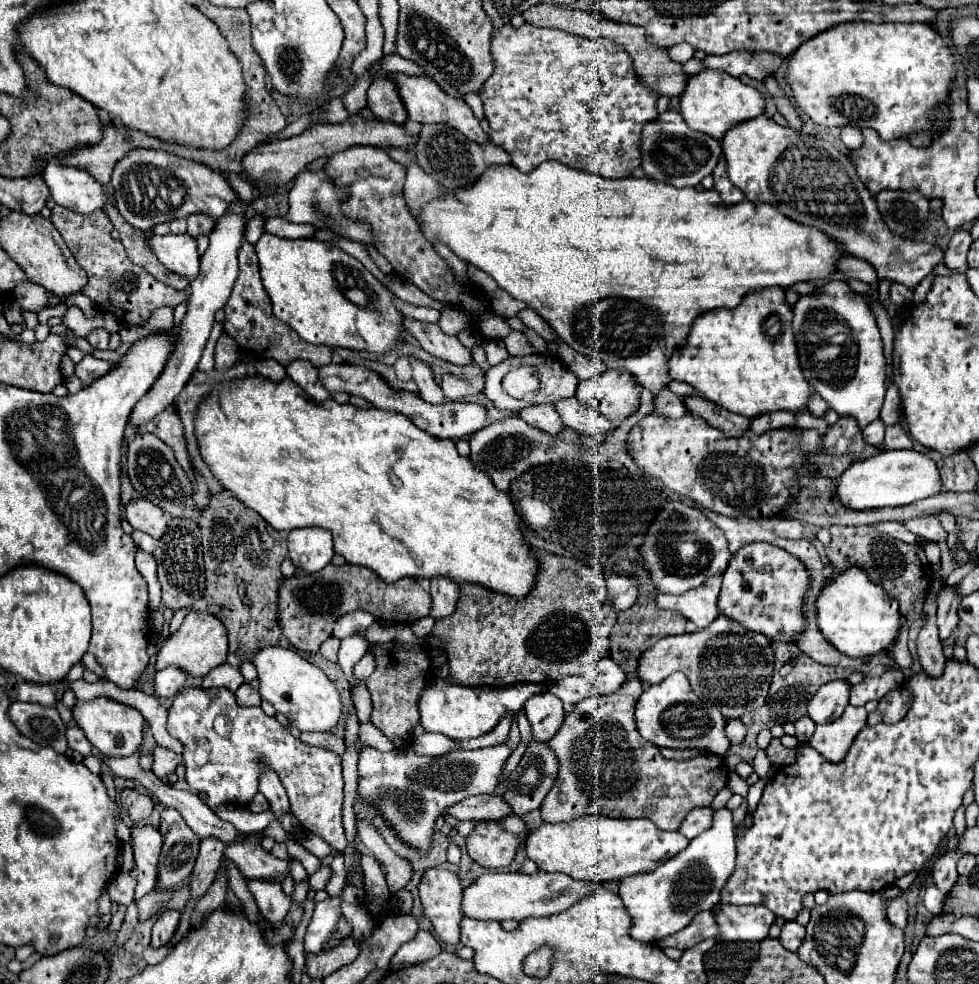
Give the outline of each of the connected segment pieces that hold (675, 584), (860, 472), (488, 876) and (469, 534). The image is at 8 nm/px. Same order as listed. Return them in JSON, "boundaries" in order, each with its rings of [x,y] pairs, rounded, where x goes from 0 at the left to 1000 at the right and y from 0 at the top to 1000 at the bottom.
{"boundaries":[[[[682,509],[664,534],[664,540],[656,554],[656,566],[674,603],[697,605],[703,599],[719,592],[723,586],[737,584],[742,580],[744,554],[740,542],[713,517],[707,517],[695,509]]],[[[901,458],[893,464],[872,468],[856,487],[854,487],[854,505],[862,515],[880,519],[880,517],[901,517],[901,515],[921,515],[962,499],[962,487],[956,477],[956,471],[938,460],[930,458]]],[[[550,885],[545,889],[537,887],[494,887],[482,899],[474,903],[472,912],[472,930],[480,934],[503,934],[517,936],[527,934],[533,936],[537,932],[560,932],[570,926],[578,926],[597,910],[609,903],[607,897],[586,895],[576,887],[556,887]]],[[[257,381],[237,389],[229,389],[221,393],[215,403],[208,405],[200,424],[200,444],[202,444],[202,452],[208,468],[212,471],[217,481],[225,487],[229,497],[235,499],[239,505],[243,505],[251,515],[257,515],[261,521],[266,521],[282,540],[298,540],[304,536],[329,536],[339,542],[343,562],[347,562],[360,574],[370,574],[380,578],[390,590],[400,592],[413,586],[441,588],[451,584],[466,592],[486,592],[507,603],[523,605],[527,609],[539,607],[539,603],[547,595],[552,570],[543,564],[543,556],[535,548],[535,542],[533,542],[535,529],[527,521],[519,499],[507,497],[507,493],[494,479],[486,477],[478,464],[472,464],[466,458],[466,452],[462,446],[441,444],[439,440],[427,436],[417,424],[409,420],[396,420],[384,414],[366,416],[358,410],[347,412],[341,405],[335,405],[335,412],[323,410],[311,403],[311,397],[306,397],[306,393],[296,383],[292,383],[286,389],[278,389],[266,381]]]]}

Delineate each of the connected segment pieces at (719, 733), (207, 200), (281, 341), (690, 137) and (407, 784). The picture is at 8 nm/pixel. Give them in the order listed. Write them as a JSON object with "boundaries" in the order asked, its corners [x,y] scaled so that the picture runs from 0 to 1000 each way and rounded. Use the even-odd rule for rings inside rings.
{"boundaries":[[[[686,684],[676,694],[658,698],[650,714],[650,737],[654,747],[670,759],[686,761],[721,761],[742,767],[746,753],[742,749],[742,731],[733,718],[715,710],[699,684]]],[[[135,153],[135,160],[127,160],[118,166],[112,188],[116,192],[116,206],[125,221],[145,235],[153,235],[161,227],[198,216],[206,216],[223,225],[235,214],[239,204],[243,204],[239,190],[227,176],[168,153]]],[[[249,245],[243,253],[243,267],[245,267],[245,279],[239,288],[233,308],[229,310],[229,318],[231,318],[229,338],[241,347],[243,357],[255,365],[278,363],[284,369],[288,369],[290,373],[302,365],[313,365],[323,373],[335,371],[339,367],[339,355],[335,351],[319,351],[319,349],[311,347],[298,332],[294,332],[292,328],[288,328],[286,324],[280,322],[278,308],[276,308],[274,298],[270,296],[270,290],[266,284],[266,269],[261,263],[259,249],[255,249],[253,245]]],[[[680,113],[674,117],[674,121],[658,129],[654,170],[662,176],[664,182],[680,184],[680,186],[686,186],[688,190],[709,190],[717,184],[717,180],[729,174],[735,158],[737,158],[735,143],[705,131],[693,113]]],[[[505,757],[486,763],[460,763],[447,769],[427,767],[423,761],[402,761],[388,765],[380,759],[366,767],[366,806],[368,812],[384,818],[404,847],[427,863],[437,863],[443,847],[443,834],[454,822],[476,810],[505,806],[513,796],[513,784],[521,769],[521,759]]]]}

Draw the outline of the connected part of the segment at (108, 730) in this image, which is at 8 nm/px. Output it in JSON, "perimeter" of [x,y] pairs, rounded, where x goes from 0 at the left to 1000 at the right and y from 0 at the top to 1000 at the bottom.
{"perimeter":[[[102,708],[96,712],[80,712],[80,716],[74,723],[78,729],[78,737],[82,741],[86,741],[86,745],[88,745],[90,753],[96,757],[96,761],[100,761],[108,769],[131,769],[145,755],[147,729],[137,718]]]}

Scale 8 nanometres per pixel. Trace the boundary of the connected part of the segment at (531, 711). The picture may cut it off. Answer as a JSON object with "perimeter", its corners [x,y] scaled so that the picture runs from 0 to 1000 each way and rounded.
{"perimeter":[[[562,702],[541,708],[535,714],[535,725],[543,737],[545,751],[554,753],[554,755],[558,755],[560,751],[564,751],[568,747],[568,743],[572,741],[574,731],[576,731],[574,712],[568,706],[564,706]]]}

